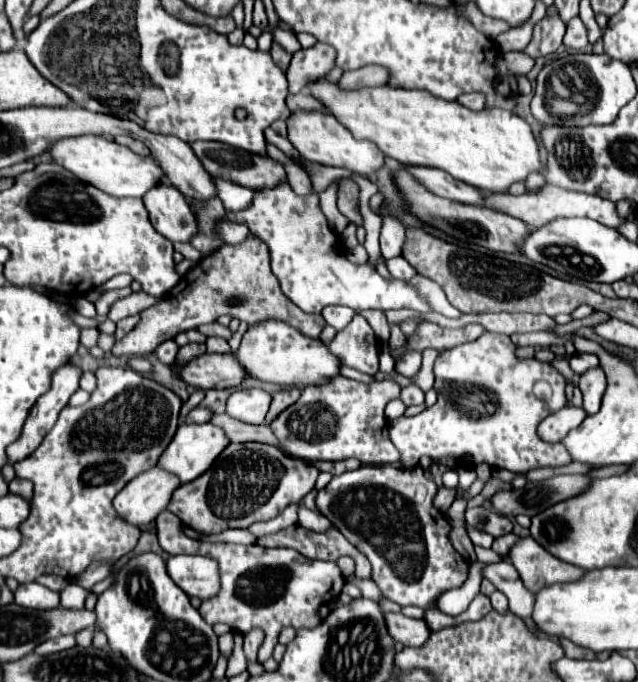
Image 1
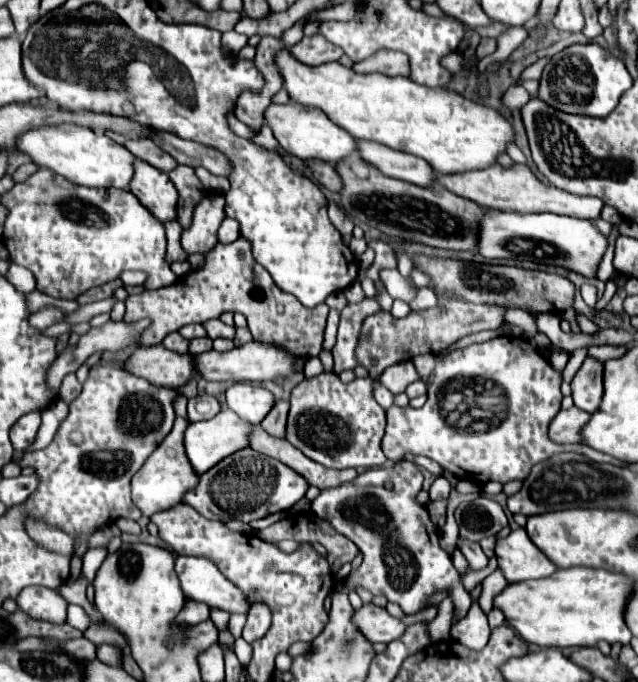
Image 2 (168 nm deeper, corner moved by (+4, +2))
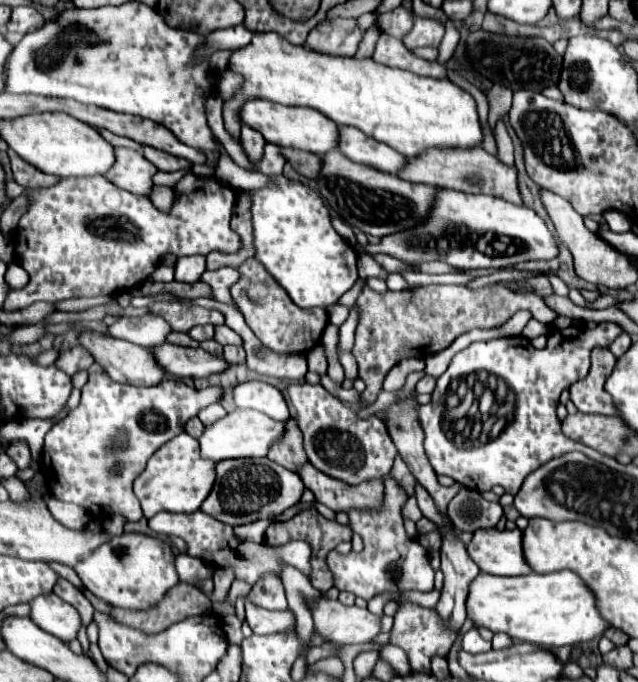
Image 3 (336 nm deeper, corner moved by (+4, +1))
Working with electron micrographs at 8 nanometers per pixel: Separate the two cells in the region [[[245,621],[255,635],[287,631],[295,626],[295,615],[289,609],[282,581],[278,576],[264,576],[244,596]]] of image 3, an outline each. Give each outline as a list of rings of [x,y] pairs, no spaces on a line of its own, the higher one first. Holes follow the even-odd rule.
[[[264,576],[257,585],[249,589],[247,597],[255,605],[267,611],[287,611],[289,609],[284,586],[278,576]]]
[[[244,596],[244,607],[246,608],[245,621],[255,635],[267,635],[287,631],[290,626],[295,626],[295,615],[287,611],[267,611],[255,605],[249,597]]]

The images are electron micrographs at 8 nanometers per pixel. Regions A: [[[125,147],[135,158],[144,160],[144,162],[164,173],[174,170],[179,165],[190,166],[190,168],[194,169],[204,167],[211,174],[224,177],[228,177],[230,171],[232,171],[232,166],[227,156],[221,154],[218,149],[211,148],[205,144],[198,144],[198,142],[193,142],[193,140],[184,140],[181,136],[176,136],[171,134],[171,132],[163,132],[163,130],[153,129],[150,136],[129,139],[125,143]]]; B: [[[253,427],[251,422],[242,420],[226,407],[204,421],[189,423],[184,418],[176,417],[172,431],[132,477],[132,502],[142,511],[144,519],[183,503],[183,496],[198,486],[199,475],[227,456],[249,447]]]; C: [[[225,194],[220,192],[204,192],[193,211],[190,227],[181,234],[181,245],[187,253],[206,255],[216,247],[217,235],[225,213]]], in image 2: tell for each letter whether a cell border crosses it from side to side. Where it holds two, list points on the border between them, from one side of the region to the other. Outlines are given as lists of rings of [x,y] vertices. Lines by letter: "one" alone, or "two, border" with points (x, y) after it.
A: two, border (150, 136), (159, 147), (165, 150), (179, 164)
B: two, border (188, 422), (182, 433), (182, 444), (188, 462), (199, 474)
C: one

